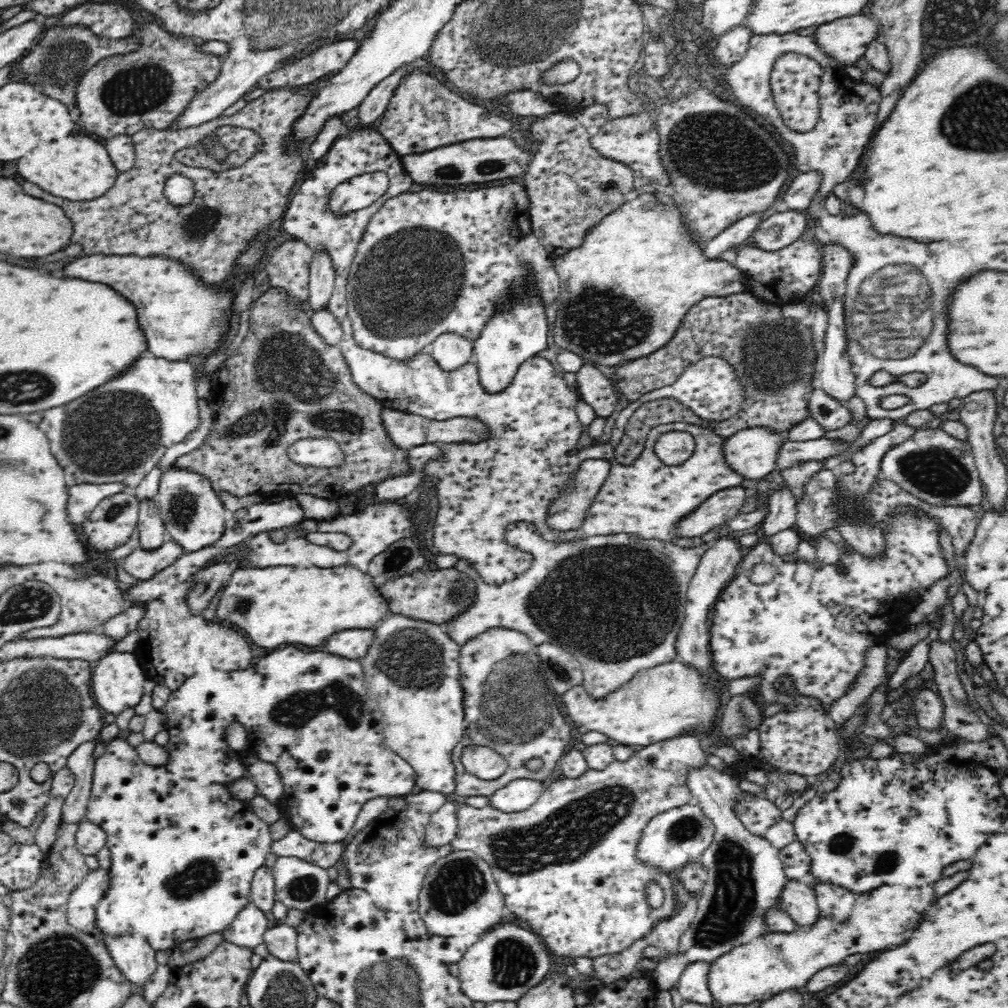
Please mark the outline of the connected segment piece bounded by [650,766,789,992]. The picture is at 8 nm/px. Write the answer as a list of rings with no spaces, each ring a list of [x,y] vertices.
[[[704,766],[688,774],[688,787],[692,791],[691,802],[702,807],[714,822],[716,832],[714,840],[698,860],[707,870],[698,912],[678,939],[676,952],[666,956],[650,972],[658,992],[670,991],[677,986],[678,979],[690,964],[714,962],[736,946],[768,934],[763,922],[766,910],[779,904],[781,890],[789,879],[780,859],[780,849],[772,846],[768,839],[750,833],[736,815],[734,806],[741,796],[741,789],[730,774]]]

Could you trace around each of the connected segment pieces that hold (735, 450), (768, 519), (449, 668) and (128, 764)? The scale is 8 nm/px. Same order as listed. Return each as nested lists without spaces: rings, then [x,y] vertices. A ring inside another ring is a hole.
[[[768,426],[742,430],[727,440],[725,454],[731,467],[744,477],[764,479],[779,466],[781,451],[790,442],[787,432],[775,432]]]
[[[783,485],[782,490],[778,490],[770,495],[768,510],[762,522],[761,541],[771,537],[773,534],[792,529],[796,525],[797,502],[794,501],[788,486]]]
[[[390,613],[388,618],[374,630],[372,646],[359,660],[364,669],[365,683],[370,699],[384,715],[384,737],[386,743],[416,771],[414,792],[432,790],[444,794],[456,792],[458,779],[452,754],[462,740],[467,728],[464,709],[467,692],[460,681],[460,658],[462,646],[452,639],[445,626],[440,623],[416,619],[402,613]]]
[[[118,737],[108,741],[103,754],[97,758],[92,783],[94,783],[94,786],[92,786],[92,798],[90,798],[84,818],[104,828],[108,833],[106,847],[112,853],[112,862],[109,868],[110,877],[112,877],[110,888],[106,892],[106,897],[97,907],[96,921],[102,936],[108,936],[108,934],[111,936],[141,934],[147,938],[154,949],[167,951],[178,947],[180,942],[184,942],[184,940],[222,933],[228,926],[231,926],[232,921],[235,920],[240,910],[251,902],[251,884],[254,873],[259,866],[264,865],[266,856],[270,854],[270,848],[272,848],[269,824],[256,815],[249,801],[232,796],[231,790],[228,789],[226,783],[198,782],[196,779],[172,773],[166,765],[154,766],[144,763],[142,757],[138,755],[136,746],[130,745],[126,739]]]

